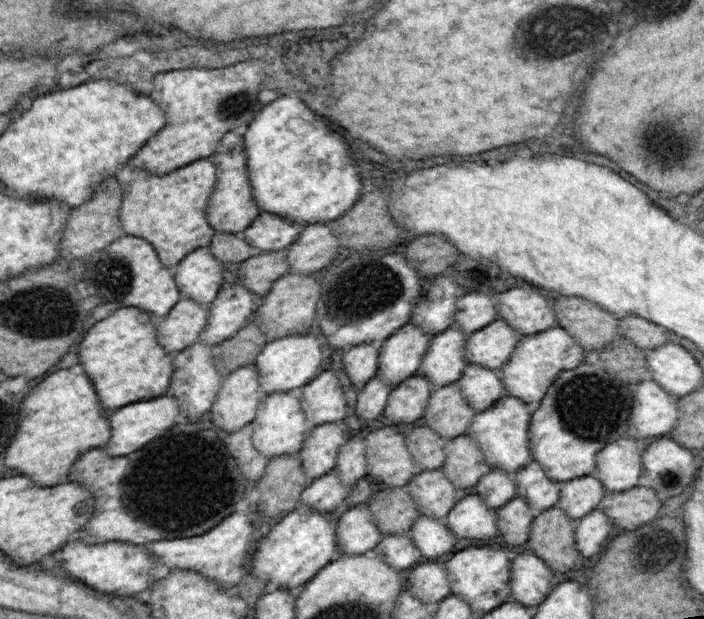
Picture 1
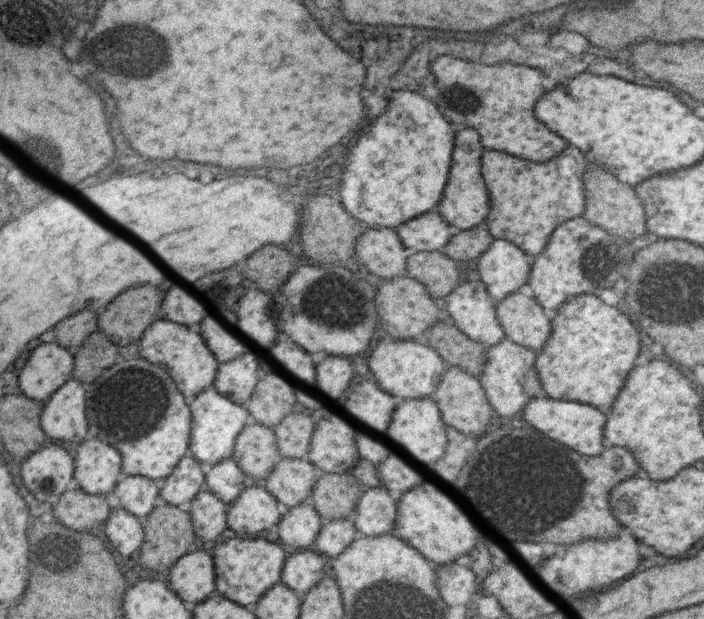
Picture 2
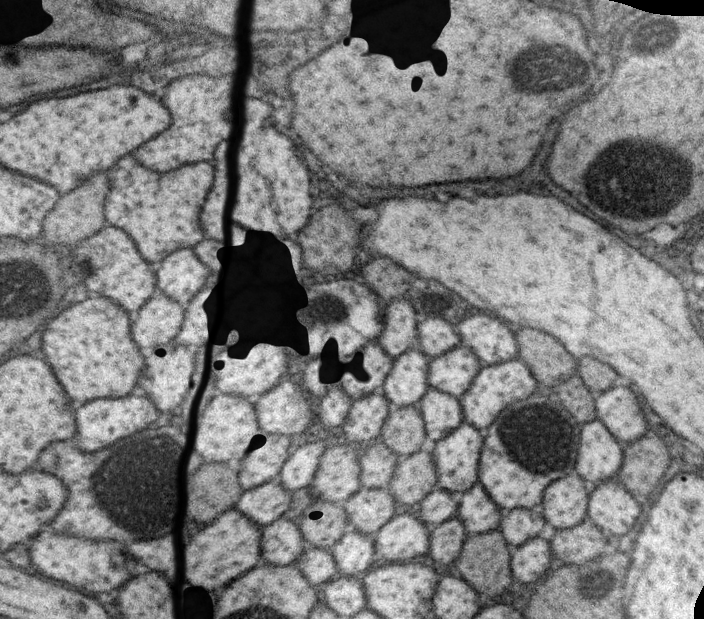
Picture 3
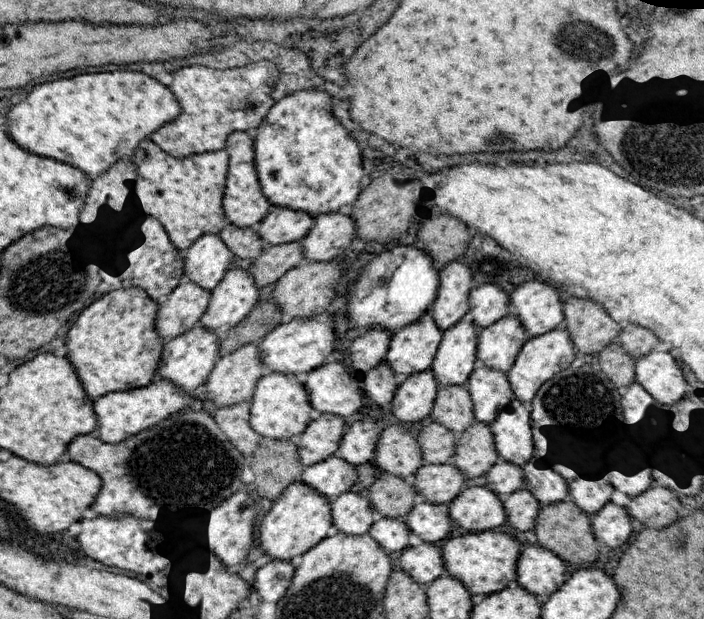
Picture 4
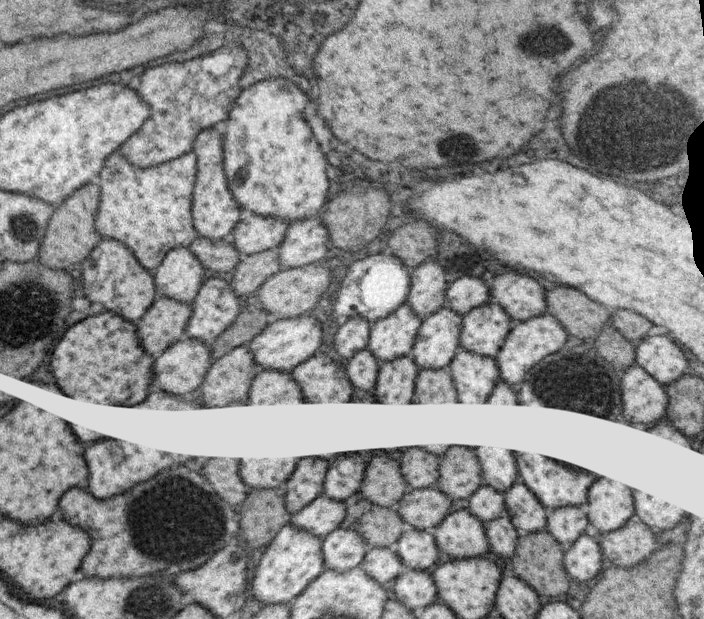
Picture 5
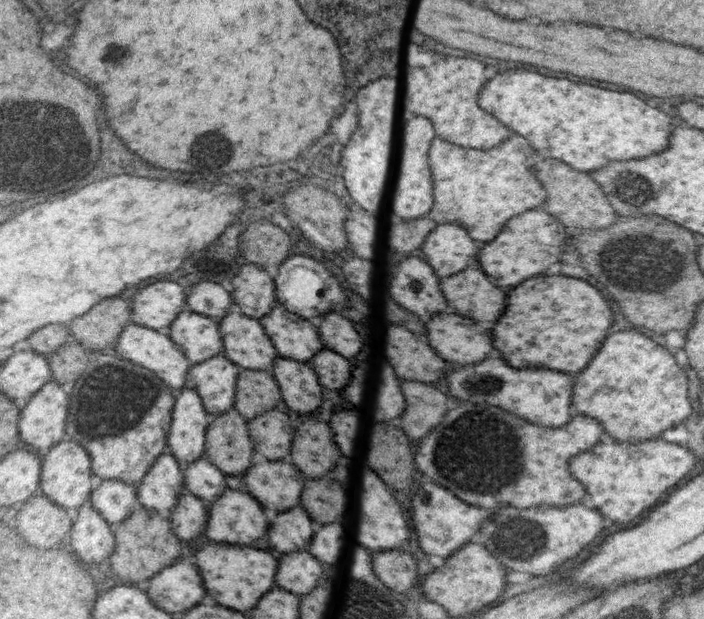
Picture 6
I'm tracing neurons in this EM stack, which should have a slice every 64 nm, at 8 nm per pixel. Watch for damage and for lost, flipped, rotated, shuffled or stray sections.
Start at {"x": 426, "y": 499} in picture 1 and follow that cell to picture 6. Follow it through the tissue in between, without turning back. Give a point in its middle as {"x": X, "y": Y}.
{"x": 277, "y": 485}

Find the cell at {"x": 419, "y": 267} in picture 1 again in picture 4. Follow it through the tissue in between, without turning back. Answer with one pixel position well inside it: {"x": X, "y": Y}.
{"x": 443, "y": 238}

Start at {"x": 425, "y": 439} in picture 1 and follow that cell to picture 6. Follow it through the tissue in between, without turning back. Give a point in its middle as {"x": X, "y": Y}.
{"x": 272, "y": 435}

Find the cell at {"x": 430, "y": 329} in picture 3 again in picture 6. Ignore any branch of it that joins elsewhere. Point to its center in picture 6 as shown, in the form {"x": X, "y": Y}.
{"x": 209, "y": 299}

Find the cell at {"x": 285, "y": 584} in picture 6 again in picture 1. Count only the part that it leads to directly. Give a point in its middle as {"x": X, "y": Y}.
{"x": 427, "y": 582}

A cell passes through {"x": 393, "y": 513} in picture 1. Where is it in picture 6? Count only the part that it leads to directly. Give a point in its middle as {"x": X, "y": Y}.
{"x": 326, "y": 502}

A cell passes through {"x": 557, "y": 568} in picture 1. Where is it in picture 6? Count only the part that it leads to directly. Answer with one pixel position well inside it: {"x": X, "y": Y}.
{"x": 145, "y": 546}

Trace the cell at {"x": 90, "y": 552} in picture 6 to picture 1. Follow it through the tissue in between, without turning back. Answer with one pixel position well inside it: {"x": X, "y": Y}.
{"x": 591, "y": 533}

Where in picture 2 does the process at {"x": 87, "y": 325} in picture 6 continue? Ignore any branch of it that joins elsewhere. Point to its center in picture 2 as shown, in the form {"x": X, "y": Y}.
{"x": 124, "y": 322}

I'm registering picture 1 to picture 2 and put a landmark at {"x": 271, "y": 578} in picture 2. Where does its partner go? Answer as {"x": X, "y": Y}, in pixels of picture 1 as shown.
{"x": 464, "y": 585}

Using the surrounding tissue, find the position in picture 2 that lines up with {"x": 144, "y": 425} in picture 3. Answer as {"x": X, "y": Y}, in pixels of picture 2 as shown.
{"x": 524, "y": 426}

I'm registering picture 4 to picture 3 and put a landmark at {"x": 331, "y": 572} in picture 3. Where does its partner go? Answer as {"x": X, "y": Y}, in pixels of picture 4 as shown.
{"x": 399, "y": 542}

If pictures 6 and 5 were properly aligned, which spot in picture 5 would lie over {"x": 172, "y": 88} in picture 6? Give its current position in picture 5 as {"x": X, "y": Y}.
{"x": 496, "y": 86}

